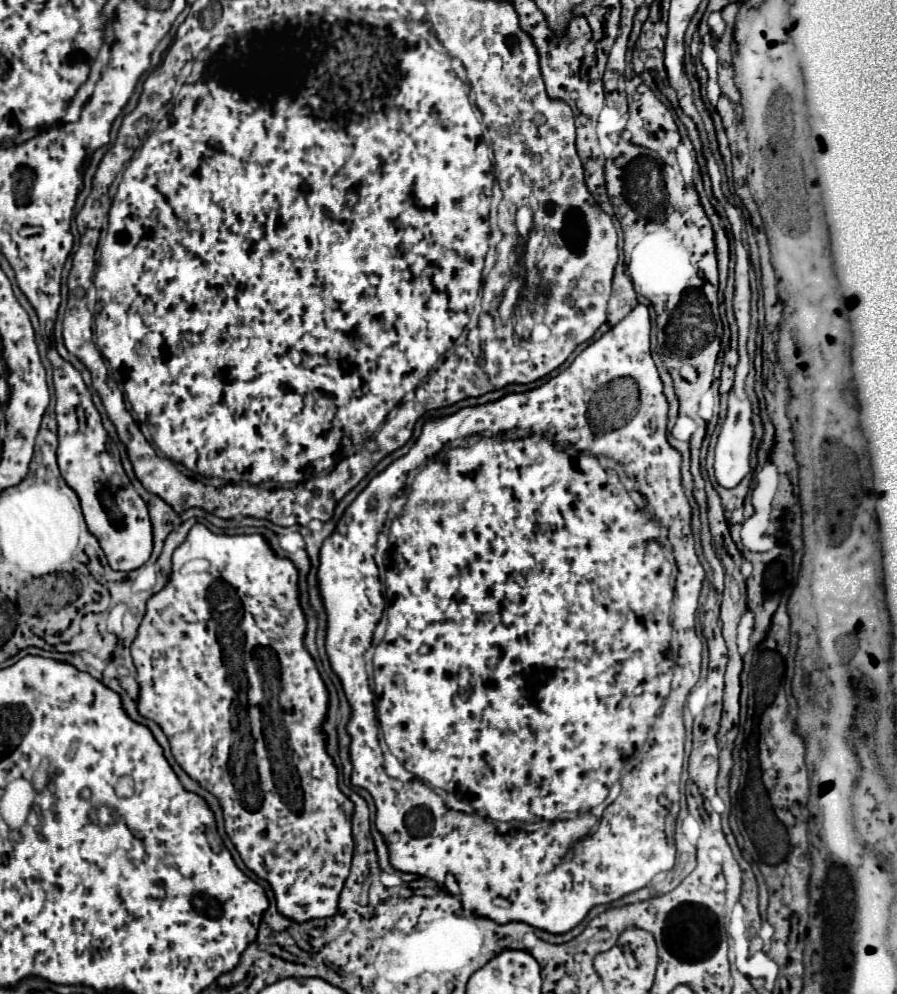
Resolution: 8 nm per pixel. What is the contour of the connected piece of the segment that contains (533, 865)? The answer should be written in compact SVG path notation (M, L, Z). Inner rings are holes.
M638 305L638 307L636 307L636 309L634 309L634 311L632 311L632 313L630 313L630 315L628 315L628 317L624 317L624 319L622 319L622 321L620 321L620 323L618 323L618 325L614 325L614 327L612 327L612 329L610 329L610 331L608 331L608 333L604 333L604 335L602 335L602 337L600 337L600 339L598 339L598 341L594 341L594 343L592 343L592 345L588 345L588 347L586 347L586 349L584 349L584 351L582 351L582 353L580 353L580 355L578 355L578 357L576 357L576 359L574 359L574 361L572 361L572 365L570 365L570 367L568 367L568 369L564 369L564 371L562 371L562 373L558 373L558 375L556 375L556 377L552 377L552 379L550 379L550 381L546 381L546 383L544 383L544 385L542 385L542 387L536 387L536 389L532 389L532 391L526 391L526 393L512 393L512 395L506 395L506 397L502 397L502 399L498 399L498 401L492 401L492 403L488 403L488 405L480 405L480 407L466 407L466 409L460 409L460 411L456 411L456 413L454 413L454 415L448 415L448 417L442 417L442 419L440 419L440 421L430 421L430 423L426 423L426 425L424 425L424 429L422 429L422 435L420 435L420 439L418 439L418 441L416 441L416 443L414 443L414 447L412 447L412 449L410 449L410 451L408 451L408 453L407 453L407 454L406 454L406 455L404 455L404 456L402 456L402 457L400 457L400 458L398 458L398 460L395 460L395 461L394 461L394 462L392 462L392 463L391 463L391 464L390 464L390 465L389 465L389 466L388 466L388 467L387 467L387 468L386 468L386 469L385 469L385 470L383 470L383 472L381 472L381 474L378 474L378 475L376 475L376 476L375 476L375 477L373 477L373 478L372 478L372 480L371 480L371 481L370 481L370 482L369 482L369 484L368 484L368 485L367 485L367 488L365 488L365 489L364 489L364 490L363 490L363 491L362 491L362 492L361 492L361 493L359 493L359 496L357 496L357 497L356 497L356 498L355 498L355 500L354 500L354 501L353 501L353 502L352 502L352 503L351 503L351 504L350 504L350 505L349 505L349 506L348 506L348 508L347 508L347 509L346 509L346 511L345 511L345 513L344 513L344 516L343 516L343 517L342 517L342 521L340 521L340 523L338 523L338 525L336 525L336 529L334 529L334 533L332 533L332 535L330 535L330 537L328 537L328 539L326 539L326 541L324 541L324 545L322 545L322 551L320 551L320 569L318 569L318 581L320 581L320 595L322 595L322 601L324 601L324 607L326 607L326 613L328 613L328 631L326 631L326 633L328 633L328 637L326 637L326 653L328 653L328 657L330 657L330 665L332 665L332 669L334 669L334 673L336 673L336 675L338 675L338 677L340 677L340 681L342 681L342 687L344 687L344 691L346 691L346 697L348 697L348 701L350 701L350 705L352 705L352 717L350 717L350 723L348 723L348 727L346 727L346 729L348 729L348 733L350 733L350 737L352 737L352 743L350 743L350 759L352 759L352 767L354 767L354 769L352 769L352 785L358 785L358 787L364 787L364 789L368 789L368 791L370 791L370 793L372 793L372 797L374 797L374 803L376 803L376 827L378 827L378 831L380 831L380 833L382 833L382 835L384 835L384 841L386 841L386 843L388 843L388 849L390 849L390 863L392 863L392 867L394 867L394 869L398 869L398 871L406 871L406 873L408 873L408 871L410 871L410 873L416 873L416 875L422 875L422 877L428 877L428 879L434 879L434 881L436 881L436 883L438 883L438 885L440 885L440 887L442 887L442 883L444 883L444 877L446 877L446 875L448 875L448 873L452 873L452 875L454 875L454 877L456 877L456 879L458 879L458 885L460 885L460 897L462 897L462 905L464 905L464 907L466 907L466 909L470 909L470 911L474 911L474 913L478 913L478 915L482 915L482 917L490 917L490 919L494 919L494 921L496 921L496 923L508 923L508 921L524 921L524 923L528 923L528 925L532 925L532 927L538 927L538 929L546 929L546 931L550 931L550 933L566 933L566 931L570 931L570 929L574 929L574 927L576 927L576 925L578 925L578 923L580 923L580 921L582 921L582 919L584 919L584 917L586 917L586 915L588 915L588 911L590 911L590 909L592 909L592 907L596 907L596 905L602 905L602 903L612 903L612 901L616 901L616 899L620 899L620 897L624 897L624 895L628 895L628 893L632 893L632 891L638 891L638 889L642 889L642 887L646 887L646 885L650 885L650 881L652 881L652 877L654 877L654 875L656 875L656 873L660 873L660 871L670 871L670 869L672 869L672 867L674 867L674 855L676 855L676 847L674 847L674 823L676 823L676 815L678 815L678 799L680 799L680 775L682 775L682 763L684 763L684 739L686 739L686 733L684 733L684 719L682 719L682 709L684 709L684 703L686 703L686 697L688 697L688 693L690 693L690 689L692 689L692 687L694 687L694 685L696 685L696 681L698 681L698 677L700 677L700 663L702 663L702 643L700 643L700 639L698 639L698 635L696 635L696 607L698 607L698 595L700 595L700 587L702 587L702 581L704 581L704 569L702 569L702 565L700 565L700 561L698 561L698 557L696 557L696 551L694 551L694 537L692 537L692 527L690 527L690 519L692 519L692 509L690 509L690 503L688 503L688 499L686 499L686 495L684 495L684 487L682 487L682 481L680 481L680 461L682 461L682 459L680 459L680 453L678 453L678 451L676 451L676 449L672 449L672 447L670 447L670 443L668 443L668 439L666 439L666 413L668 413L668 403L666 403L666 397L664 397L664 393L662 393L662 381L660 381L660 377L658 377L658 371L656 371L656 365L654 365L654 361L652 361L652 355L650 355L650 317L648 317L648 309L646 309L646 307L644 307L644 305ZM478 433L482 433L482 434L481 434L481 436L486 436L486 437L482 437L482 439L480 439L480 441L478 441L478 443L476 443L476 435L478 435ZM491 433L492 433L492 435L503 435L503 437L504 437L504 438L506 438L506 439L511 439L511 440L517 440L517 439L524 439L524 438L526 438L526 437L528 437L528 436L529 436L529 435L530 435L530 437L528 437L528 439L526 439L526 441L528 441L528 443L526 443L526 449L512 449L512 447L510 447L510 449L508 449L508 447L506 447L506 449L504 449L504 443L512 443L512 441L502 441L502 439L494 439L494 437L487 437L487 436L491 436ZM454 435L458 435L458 437L468 437L468 435L473 435L473 436L472 436L472 444L475 444L475 443L476 443L476 445L470 445L470 447L452 447L452 449L450 449L450 451L448 451L448 453L446 453L446 457L445 457L445 456L443 456L443 457L444 457L444 459L434 459L434 457L436 457L436 455L438 455L438 453L440 453L440 451L442 451L442 449L444 449L444 447L448 447L448 445L450 445L450 443L452 443L452 441L454 441ZM562 443L566 443L566 445L570 445L570 447L566 447L566 448L565 448L565 449L560 449L560 447L558 447L558 445L562 445ZM598 457L606 457L606 459L610 459L610 461L616 461L616 463L618 463L618 465L620 465L620 467L622 467L622 469L624 469L624 471L626 471L626 473L628 473L628 475L630 475L630 477L632 477L632 479L634 479L634 489L636 489L636 491L638 491L638 493L640 493L640 495L642 495L642 499L644 499L644 501L646 501L646 507L644 507L644 509L646 509L646 511L644 511L644 509L638 509L638 507L636 507L636 505L634 505L634 501L632 501L632 499L630 499L630 495L629 495L629 493L628 493L628 491L627 491L627 490L626 490L626 488L625 488L625 486L624 486L624 484L623 484L623 482L622 482L622 480L621 480L621 479L620 479L620 477L619 477L619 475L618 475L618 473L616 473L616 472L615 472L615 471L606 471L606 469L602 469L602 467L600 467L600 463L598 463ZM418 467L420 467L420 473L418 473L418 475L416 475L416 479L414 479L414 485L412 485L412 491L410 491L410 499L408 499L408 494L403 494L403 495L401 495L401 496L399 496L399 497L397 497L397 498L396 498L396 499L395 499L395 500L394 500L394 502L393 502L393 505L391 505L391 515L398 515L398 514L399 514L399 513L400 513L400 515L398 515L398 517L396 517L396 519L394 519L394 521L392 521L392 527L390 527L390 543L392 543L392 565L390 565L390 567L388 567L388 571L387 571L387 567L385 567L385 566L386 566L386 565L387 565L387 566L388 566L388 560L386 560L386 559L385 559L385 555L386 555L386 554L387 554L387 553L389 553L389 551L390 551L390 549L391 549L391 545L390 545L390 543L389 543L389 540L388 540L388 533L384 533L384 532L381 532L381 531L382 531L382 530L383 530L383 528L384 528L384 523L386 523L386 521L387 521L387 518L388 518L388 509L389 509L389 505L390 505L390 504L389 504L389 501L390 501L390 499L391 499L391 498L390 498L390 495L391 495L391 494L390 494L390 493L402 493L402 492L404 492L404 487L405 487L405 481L406 481L406 478L407 478L407 475L408 475L408 473L409 473L409 471L412 471L412 469L418 469ZM373 497L376 497L376 499L377 499L377 507L376 507L376 508L375 508L375 509L374 509L374 510L370 510L370 509L369 509L369 504L370 504L370 501L371 501L371 499L372 499L372 498L373 498ZM658 525L660 525L660 527L664 527L664 529L666 529L666 531L668 531L668 541L670 541L670 543L672 543L672 554L671 554L671 558L674 558L674 561L675 561L675 565L673 565L673 568L672 568L672 565L670 565L670 564L669 564L669 562L668 562L668 558L667 558L667 557L666 557L666 554L665 554L665 550L664 550L664 547L663 547L663 548L662 548L662 545L661 545L661 544L660 544L660 543L659 543L659 542L658 542L658 541L657 541L657 540L656 540L656 537L658 537L658 533L660 533L660 527L658 527ZM385 573L386 573L386 601L388 601L388 633L386 633L386 635L388 635L388 639L386 639L386 643L384 643L384 641L382 641L382 643L380 643L380 645L378 645L378 647L376 647L376 655L374 655L374 683L376 683L376 697L378 697L378 720L377 720L377 717L376 717L376 705L375 705L375 701L374 701L374 700L375 700L375 696L374 696L374 694L373 694L373 692L372 692L372 689L371 689L371 687L370 687L370 684L369 684L369 679L368 679L368 675L366 675L366 663L364 663L364 653L366 653L366 651L368 651L368 647L370 647L370 643L372 643L372 637L374 637L374 629L376 629L376 625L378 625L378 623L380 623L380 619L382 619L382 611L384 611L384 609L386 609L386 601L384 601L384 595L382 595L382 592L384 592L384 591L385 591L385 584L384 584L384 577L385 577ZM378 721L380 721L380 729L382 729L382 733L384 733L384 741L386 741L386 743L388 743L388 747L390 747L390 751L392 751L392 753L394 753L394 755L396 755L396 757L398 757L398 759L400 759L400 761L402 761L402 763L404 763L404 767L406 767L406 769L408 769L408 771L410 771L410 773L412 773L412 775L414 775L414 779L412 779L412 781L408 781L408 783L402 783L402 781L396 781L396 779L390 779L390 777L388 777L388 775L386 775L386 771L384 771L384 755L382 755L382 749L380 749L380 743L379 743L379 740L378 740L378 725L379 725L379 723L378 723ZM434 789L436 789L436 791L444 791L444 793L454 793L454 795L456 795L456 797L458 797L458 799L462 799L462 801L468 801L468 803L470 803L470 805L472 805L472 807L474 807L474 813L462 813L462 811L454 811L454 809L450 809L450 807L448 807L448 805L446 805L446 803L444 803L444 799L442 799L442 797L440 797L440 795L438 795L438 793L436 793L436 791L434 791ZM600 803L601 803L601 804L607 804L607 807L606 807L606 809L604 809L604 813L602 813L602 817L600 817L600 825L598 825L598 829L596 829L596 833L592 833L592 835L586 835L586 837L584 837L584 839L580 839L580 841L578 841L578 843L576 843L576 845L574 845L574 849L576 849L576 853L574 853L574 855L572 855L572 849L570 849L570 859L568 859L568 861L556 861L556 859L558 859L558 857L556 857L556 845L554 845L554 837L552 837L552 835L544 835L544 833L550 833L550 831L544 831L544 829L538 829L538 831L534 831L534 833L526 833L526 831L522 831L522 829L516 829L516 831L510 831L510 833L498 833L498 831L496 831L496 827L494 827L494 825L492 825L492 821L538 821L538 819L556 819L556 817L558 817L558 815L560 815L560 813L564 813L564 811L578 811L578 813L584 813L584 811L590 811L590 809L594 809L594 807L596 807L596 805L600 805Z

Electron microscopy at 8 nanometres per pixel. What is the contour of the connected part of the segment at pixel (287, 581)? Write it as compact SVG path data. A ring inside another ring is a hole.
M196 523L186 541L180 543L172 553L172 573L164 589L154 593L146 603L146 615L138 627L138 633L130 645L132 661L136 667L136 679L140 685L138 697L138 713L146 719L156 721L164 735L168 737L170 749L178 765L204 787L214 797L218 797L224 817L224 829L234 847L238 849L242 861L248 869L252 869L258 877L264 877L276 897L278 911L296 921L304 923L316 917L332 917L338 911L338 897L344 887L344 881L350 871L354 839L352 839L352 813L354 803L338 789L338 769L334 759L326 751L328 735L322 731L322 725L328 715L328 689L318 673L318 667L312 655L304 647L304 633L306 633L306 619L304 609L300 605L300 589L298 589L298 569L296 565L286 559L278 557L264 535L216 535L210 533L202 523Z

